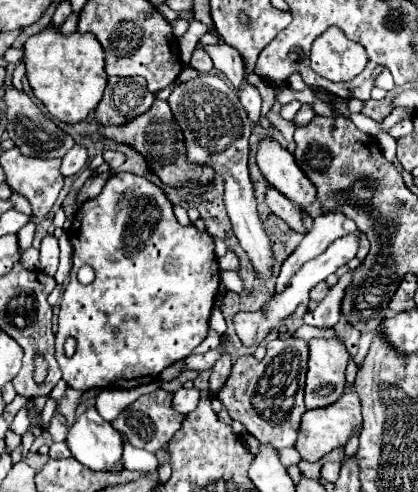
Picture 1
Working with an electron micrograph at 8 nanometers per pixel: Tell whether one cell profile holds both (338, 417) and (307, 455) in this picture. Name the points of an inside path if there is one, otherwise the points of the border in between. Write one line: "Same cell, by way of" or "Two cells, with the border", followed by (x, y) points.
Same cell, by way of (325, 439)

